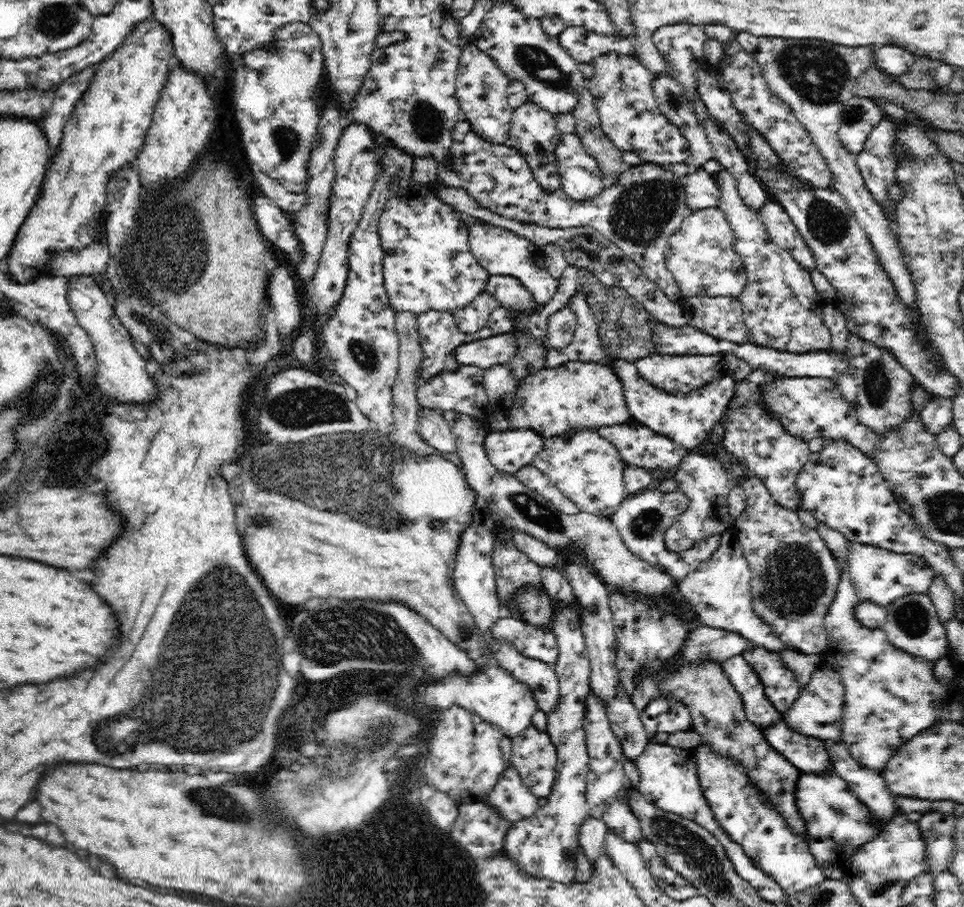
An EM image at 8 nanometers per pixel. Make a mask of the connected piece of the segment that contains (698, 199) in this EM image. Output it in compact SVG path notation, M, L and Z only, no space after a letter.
M697 167L680 181L686 193L685 203L689 209L695 211L717 206L719 188L715 177L704 171L702 167Z

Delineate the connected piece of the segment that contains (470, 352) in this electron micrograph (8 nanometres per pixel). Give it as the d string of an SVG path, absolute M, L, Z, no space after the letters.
M510 332L460 344L454 352L454 357L461 366L476 366L486 370L492 366L507 365L516 352L516 336Z

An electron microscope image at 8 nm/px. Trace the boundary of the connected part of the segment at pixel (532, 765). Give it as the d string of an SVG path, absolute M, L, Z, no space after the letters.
M527 726L512 739L509 759L524 786L538 798L550 798L556 781L557 747L546 731Z

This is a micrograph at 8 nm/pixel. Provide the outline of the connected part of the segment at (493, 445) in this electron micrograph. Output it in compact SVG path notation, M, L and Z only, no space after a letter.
M508 428L490 431L484 440L484 449L496 469L514 475L520 468L533 464L544 443L544 437L538 431Z

